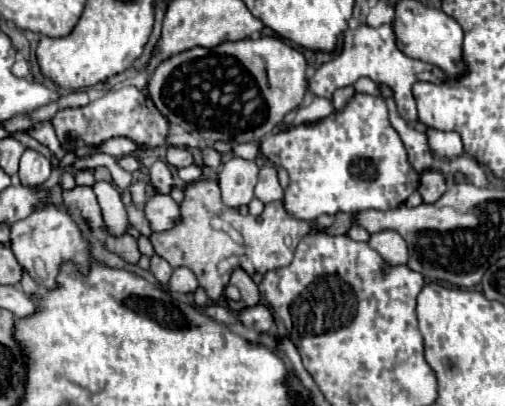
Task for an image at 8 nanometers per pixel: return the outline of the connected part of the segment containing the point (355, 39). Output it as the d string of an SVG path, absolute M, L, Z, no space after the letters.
M361 24L353 30L345 30L343 34L343 46L339 50L339 54L335 54L333 60L325 62L315 76L309 82L309 90L317 96L323 98L331 98L333 92L337 88L343 86L351 86L355 84L361 76L371 78L375 84L387 84L393 90L395 102L397 102L397 110L401 114L401 118L405 118L407 122L415 122L417 120L417 108L415 108L415 98L411 94L413 84L415 82L433 82L433 84L443 84L447 82L447 74L433 66L427 64L423 60L413 60L409 56L405 56L395 42L395 32L393 26L379 26L379 28L371 28L367 24Z

